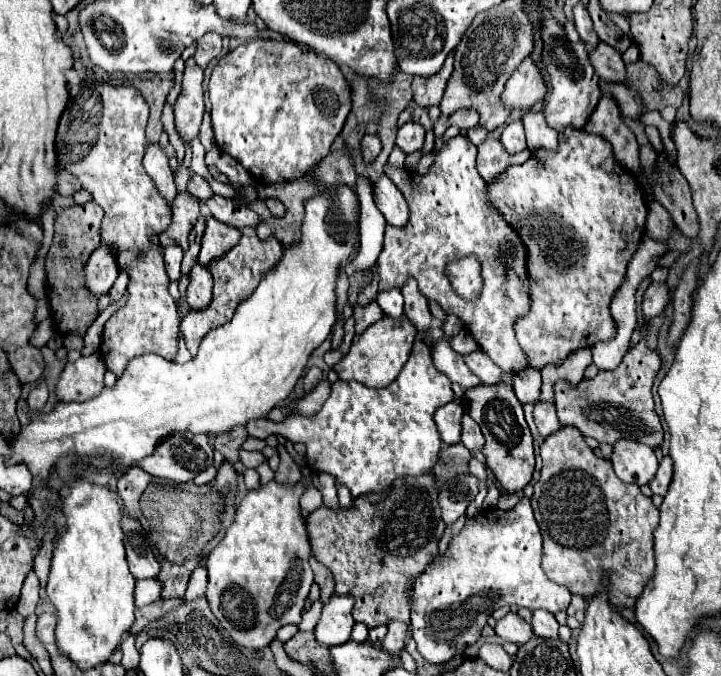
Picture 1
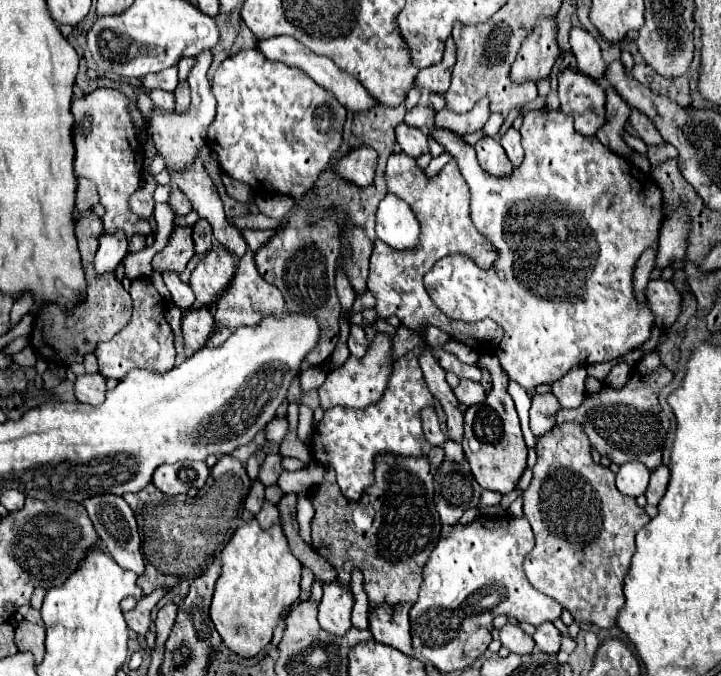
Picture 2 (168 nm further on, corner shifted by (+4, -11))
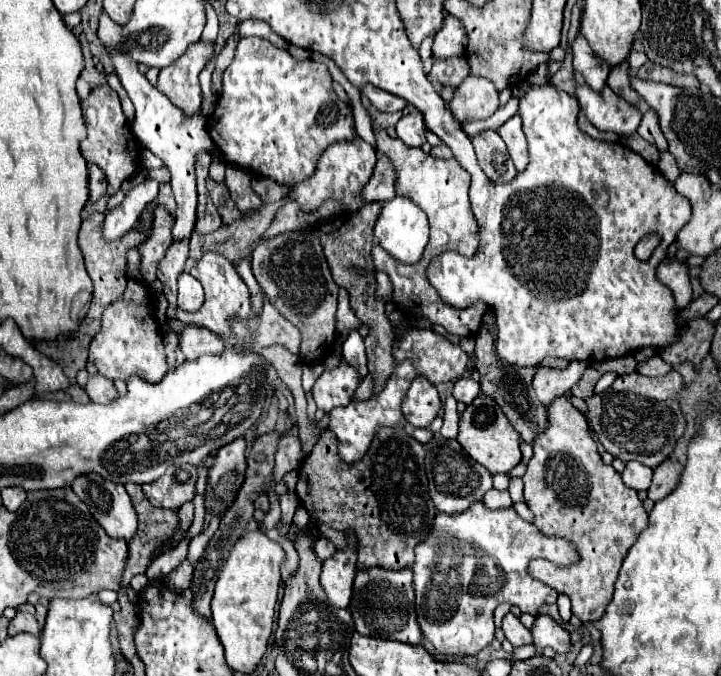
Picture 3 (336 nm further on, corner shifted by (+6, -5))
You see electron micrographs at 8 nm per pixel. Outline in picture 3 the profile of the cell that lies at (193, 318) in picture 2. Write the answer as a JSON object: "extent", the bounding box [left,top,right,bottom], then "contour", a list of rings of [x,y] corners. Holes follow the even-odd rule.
{"extent":[180,325,224,359],"contour":[[[186,325],[186,331],[180,335],[180,349],[186,359],[200,357],[202,353],[218,355],[224,349],[224,341],[210,329],[198,325]]]}

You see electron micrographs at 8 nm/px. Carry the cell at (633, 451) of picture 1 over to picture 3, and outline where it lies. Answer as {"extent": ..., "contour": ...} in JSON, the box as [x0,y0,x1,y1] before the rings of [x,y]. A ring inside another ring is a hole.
{"extent":[622,461,652,491],"contour":[[[630,461],[630,463],[626,463],[626,469],[622,471],[622,481],[636,491],[640,491],[640,489],[646,491],[652,481],[652,469],[638,461]]]}

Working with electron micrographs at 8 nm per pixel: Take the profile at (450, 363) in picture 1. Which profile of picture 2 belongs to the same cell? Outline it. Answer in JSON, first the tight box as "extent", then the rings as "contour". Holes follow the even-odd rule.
{"extent":[454,379,486,405],"contour":[[[462,379],[460,385],[454,389],[454,395],[460,403],[464,405],[476,405],[476,403],[482,403],[486,399],[486,391],[480,383],[476,381],[470,381],[470,379]]]}

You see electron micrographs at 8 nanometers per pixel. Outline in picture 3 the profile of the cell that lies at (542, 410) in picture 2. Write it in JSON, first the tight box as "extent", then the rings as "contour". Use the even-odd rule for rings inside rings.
{"extent":[532,361,588,407],"contour":[[[572,361],[566,369],[550,369],[550,367],[540,367],[536,369],[532,387],[536,391],[538,401],[548,407],[558,395],[564,395],[570,391],[570,387],[582,377],[584,369],[588,367],[586,361]]]}

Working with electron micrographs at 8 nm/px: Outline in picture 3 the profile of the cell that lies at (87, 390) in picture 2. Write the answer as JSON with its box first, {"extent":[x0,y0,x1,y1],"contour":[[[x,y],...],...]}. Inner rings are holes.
{"extent":[84,373,118,403],"contour":[[[102,373],[92,375],[92,377],[88,379],[84,391],[88,393],[88,397],[90,397],[94,403],[106,403],[106,401],[112,401],[112,397],[118,395],[116,389],[114,389],[114,385],[112,385],[112,381],[106,379]]]}

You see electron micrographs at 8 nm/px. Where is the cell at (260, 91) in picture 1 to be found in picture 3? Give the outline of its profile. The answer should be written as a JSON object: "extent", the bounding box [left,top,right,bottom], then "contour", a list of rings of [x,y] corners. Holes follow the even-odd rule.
{"extent":[208,37,356,185],"contour":[[[260,37],[238,41],[234,61],[224,71],[222,95],[208,119],[208,135],[220,149],[226,163],[274,179],[280,185],[302,183],[316,171],[316,163],[328,145],[356,137],[352,109],[336,97],[328,67],[312,59],[298,61],[286,49],[280,49]]]}

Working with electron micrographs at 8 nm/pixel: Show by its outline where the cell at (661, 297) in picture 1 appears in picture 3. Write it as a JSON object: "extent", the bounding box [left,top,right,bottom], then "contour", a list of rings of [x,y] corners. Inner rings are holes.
{"extent":[656,257,692,309],"contour":[[[666,257],[656,269],[656,277],[662,285],[666,285],[672,291],[678,309],[684,309],[692,301],[692,287],[684,263],[676,261],[674,257]]]}

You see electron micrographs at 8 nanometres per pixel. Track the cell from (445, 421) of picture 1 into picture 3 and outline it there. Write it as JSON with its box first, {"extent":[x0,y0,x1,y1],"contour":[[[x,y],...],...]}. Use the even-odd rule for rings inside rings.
{"extent":[402,377,442,429],"contour":[[[418,377],[418,381],[414,381],[414,385],[410,385],[406,393],[406,401],[402,403],[402,413],[412,427],[428,429],[434,417],[438,415],[440,405],[442,403],[436,387],[430,381],[426,381],[426,377]]]}

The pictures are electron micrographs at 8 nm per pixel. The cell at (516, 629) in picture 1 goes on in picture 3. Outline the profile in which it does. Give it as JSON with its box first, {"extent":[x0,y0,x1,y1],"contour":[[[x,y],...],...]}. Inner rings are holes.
{"extent":[502,613,532,647],"contour":[[[508,613],[502,621],[502,629],[506,639],[514,645],[514,647],[522,647],[522,645],[530,645],[532,643],[532,635],[530,631],[520,623],[518,617],[514,617],[512,613]]]}

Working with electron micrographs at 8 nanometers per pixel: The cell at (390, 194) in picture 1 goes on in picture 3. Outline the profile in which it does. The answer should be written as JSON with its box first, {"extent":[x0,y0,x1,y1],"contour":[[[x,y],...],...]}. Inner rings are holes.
{"extent":[374,195,428,263],"contour":[[[396,195],[394,199],[386,201],[382,205],[382,213],[376,221],[374,227],[374,237],[378,239],[378,245],[390,253],[394,259],[398,259],[400,263],[416,263],[422,255],[422,249],[428,243],[428,219],[426,213],[410,199]]]}

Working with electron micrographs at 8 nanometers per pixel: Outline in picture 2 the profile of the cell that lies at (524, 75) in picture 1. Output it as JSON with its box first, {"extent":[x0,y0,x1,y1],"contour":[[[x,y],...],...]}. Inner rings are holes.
{"extent":[512,17,560,81],"contour":[[[556,17],[554,19],[538,19],[532,33],[522,43],[518,57],[512,65],[512,79],[524,81],[532,79],[538,81],[546,75],[550,75],[558,55],[560,47],[556,43]]]}

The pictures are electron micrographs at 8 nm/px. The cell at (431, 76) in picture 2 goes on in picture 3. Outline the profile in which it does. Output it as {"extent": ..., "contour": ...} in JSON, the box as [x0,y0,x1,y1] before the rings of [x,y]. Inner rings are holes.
{"extent":[432,17,466,59],"contour":[[[446,17],[446,27],[442,27],[432,45],[432,57],[434,59],[452,59],[462,57],[466,53],[466,33],[462,29],[462,23],[456,17]]]}

